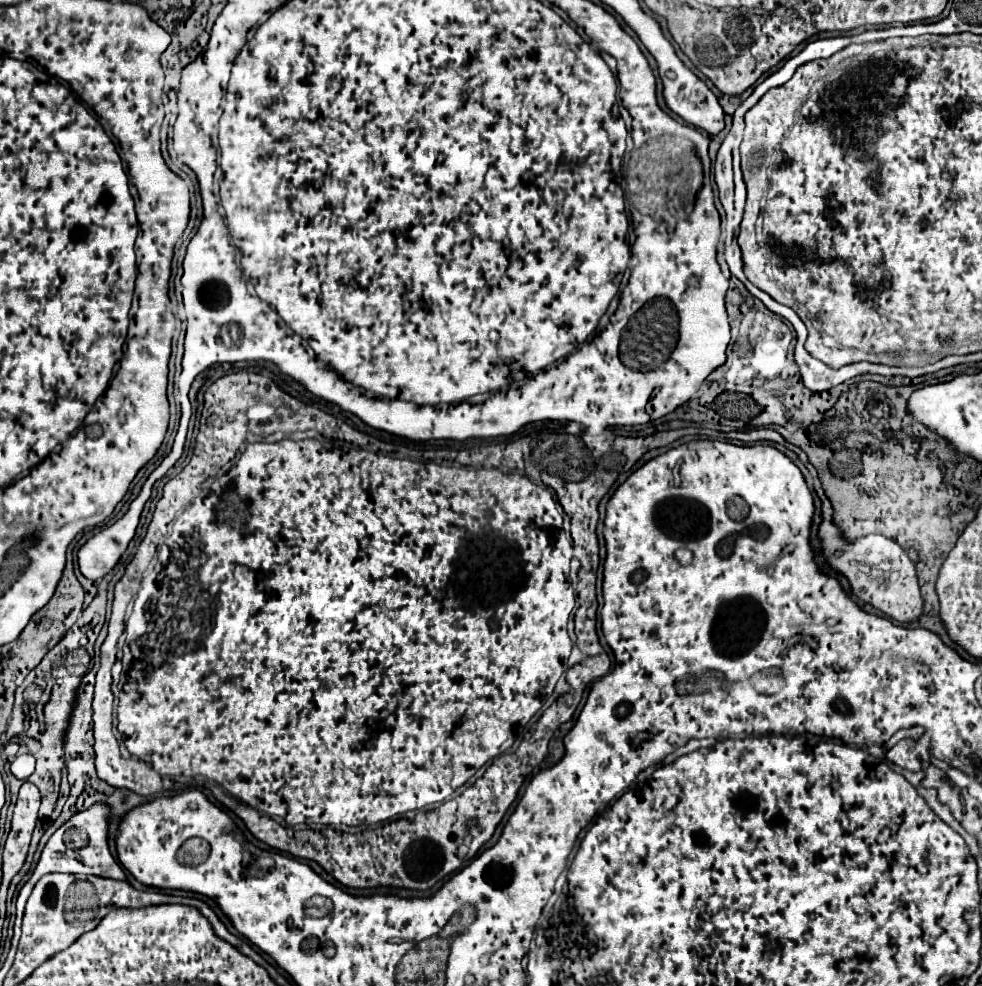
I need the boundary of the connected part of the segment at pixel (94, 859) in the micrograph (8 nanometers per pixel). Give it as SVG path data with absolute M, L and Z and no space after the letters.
M95 804L85 812L75 814L67 824L63 824L47 842L41 860L29 878L27 886L33 888L37 880L51 872L63 872L63 874L85 874L85 876L101 876L101 878L113 878L113 880L125 880L125 872L115 862L115 858L109 854L107 846L107 806Z

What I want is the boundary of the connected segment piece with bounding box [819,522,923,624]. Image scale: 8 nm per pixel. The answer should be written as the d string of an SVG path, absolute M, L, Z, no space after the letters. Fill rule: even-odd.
M831 522L821 526L819 536L823 542L823 554L827 562L849 578L855 596L873 604L877 610L885 612L897 622L911 624L919 620L919 616L923 614L923 596L919 592L915 562L911 562L907 552L897 542L875 534L857 540L847 540L843 532ZM839 550L845 550L847 556L835 556Z

